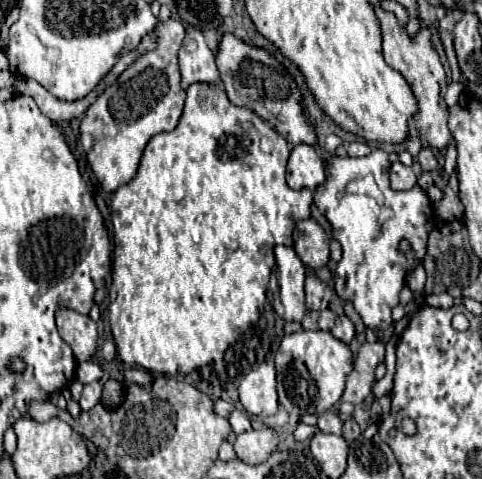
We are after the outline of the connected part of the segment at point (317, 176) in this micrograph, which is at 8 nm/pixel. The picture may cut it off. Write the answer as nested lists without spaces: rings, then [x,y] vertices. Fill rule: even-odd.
[[[295,145],[287,163],[287,183],[291,189],[317,189],[325,181],[323,159],[311,145]]]

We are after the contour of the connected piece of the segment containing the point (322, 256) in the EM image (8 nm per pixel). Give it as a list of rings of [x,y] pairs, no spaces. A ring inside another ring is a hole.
[[[309,217],[295,223],[293,241],[295,253],[307,267],[319,269],[329,261],[329,239],[315,219]]]

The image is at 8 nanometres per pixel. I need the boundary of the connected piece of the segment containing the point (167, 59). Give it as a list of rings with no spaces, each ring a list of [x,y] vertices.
[[[167,19],[159,21],[153,33],[157,47],[139,55],[135,63],[95,99],[81,121],[81,143],[87,161],[101,187],[109,193],[133,179],[147,141],[157,133],[173,131],[183,113],[185,91],[181,89],[177,51],[185,27],[177,19]]]

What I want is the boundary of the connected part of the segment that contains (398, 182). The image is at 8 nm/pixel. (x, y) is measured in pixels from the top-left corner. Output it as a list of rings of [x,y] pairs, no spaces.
[[[399,161],[393,163],[393,167],[391,167],[391,187],[395,191],[407,191],[407,189],[415,187],[415,183],[417,183],[417,177],[411,171],[411,167],[405,167]]]

